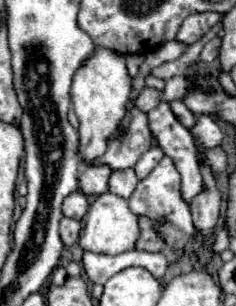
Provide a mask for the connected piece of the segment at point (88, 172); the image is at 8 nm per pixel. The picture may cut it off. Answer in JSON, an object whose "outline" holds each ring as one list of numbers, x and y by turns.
{"outline":[[92,165,80,169,80,189,84,195,108,193,108,179,112,169,108,165]]}

